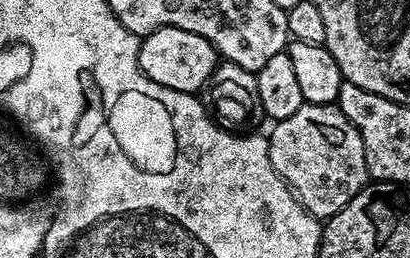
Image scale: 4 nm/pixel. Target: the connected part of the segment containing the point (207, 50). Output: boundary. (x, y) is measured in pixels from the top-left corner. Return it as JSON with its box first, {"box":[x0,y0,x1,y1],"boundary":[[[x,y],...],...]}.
{"box":[137,27,219,93],"boundary":[[[161,27],[141,39],[141,48],[137,58],[141,72],[151,81],[167,89],[186,93],[200,92],[200,87],[210,82],[213,70],[217,68],[219,56],[217,51],[199,33],[191,33],[178,27]]]}

